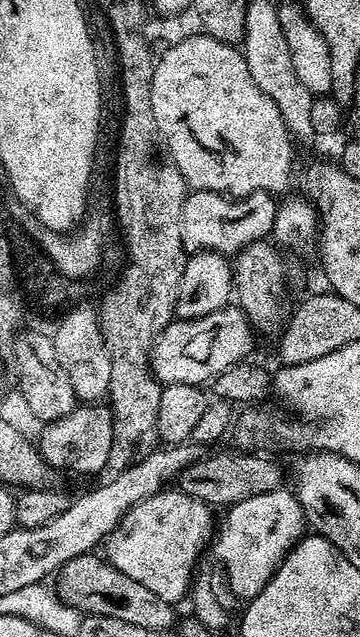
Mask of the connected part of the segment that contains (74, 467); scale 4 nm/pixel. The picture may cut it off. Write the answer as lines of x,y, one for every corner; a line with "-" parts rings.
79,405
65,417
42,428
37,446
40,455
60,473
76,471
79,475
95,475
108,470
109,449
113,445
115,417
107,405

